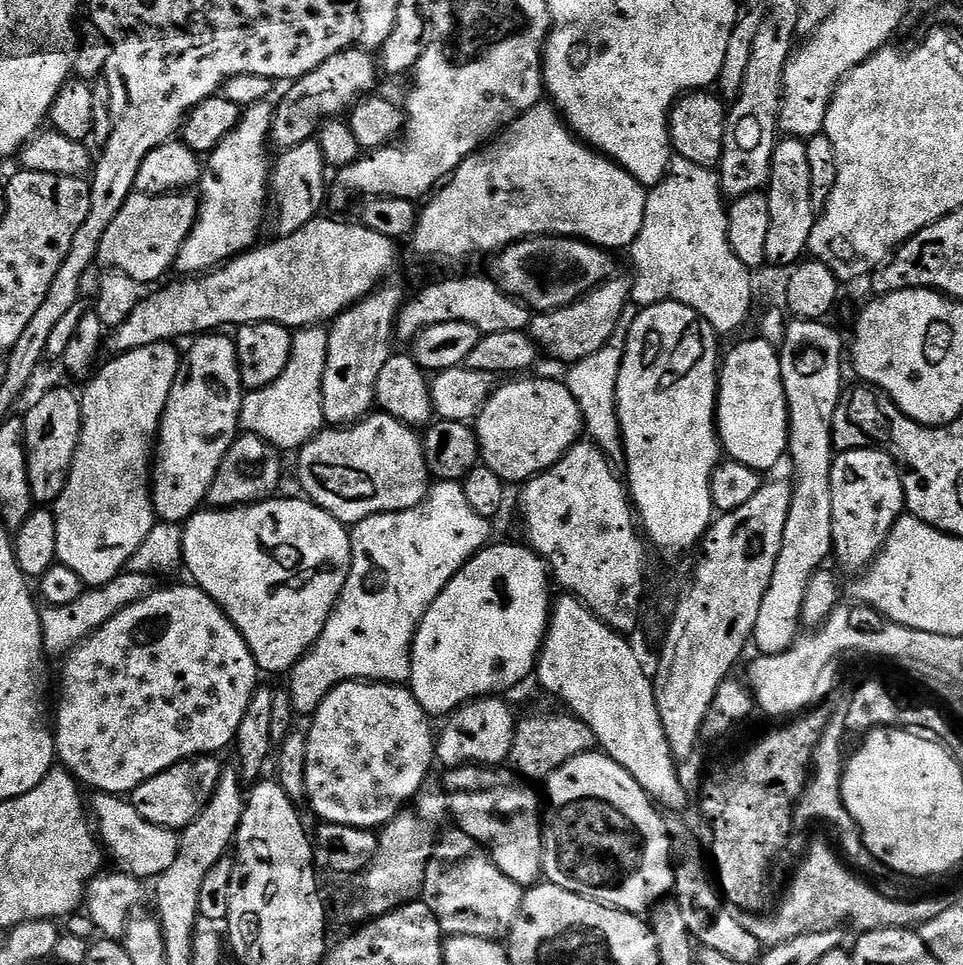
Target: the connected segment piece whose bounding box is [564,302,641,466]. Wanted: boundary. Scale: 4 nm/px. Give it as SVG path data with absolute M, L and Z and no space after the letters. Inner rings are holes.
M631 302L625 304L619 318L619 326L608 339L606 346L590 357L584 358L567 369L564 383L579 404L583 414L585 431L596 443L604 454L612 461L613 465L624 464L624 440L621 438L620 416L617 414L617 384L618 374L621 370L621 360L624 357L625 343L628 341L628 330L631 328L640 313L639 304Z

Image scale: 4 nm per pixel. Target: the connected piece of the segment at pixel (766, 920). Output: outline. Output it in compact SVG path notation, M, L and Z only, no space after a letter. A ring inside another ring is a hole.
M816 848L812 852L812 860L804 860L800 864L800 869L796 872L796 877L792 880L792 889L789 890L788 893L784 896L784 901L780 904L780 909L777 912L772 912L769 916L764 916L765 914L744 914L740 916L740 921L742 922L742 926L746 926L746 930L750 930L750 934L754 934L754 938L760 945L762 945L765 949L769 948L777 948L779 944L785 944L788 940L793 940L794 938L798 938L802 934L806 934L807 932L814 932L821 928L829 927L833 922L840 922L836 920L845 920L848 924L853 924L854 927L857 928L857 933L863 934L866 932L873 932L874 930L882 930L883 928L907 928L909 930L915 929L917 926L921 924L925 924L926 922L930 922L934 918L938 916L938 914L942 914L942 910L945 908L945 901L940 900L895 900L892 896L883 896L882 893L879 892L876 888L871 888L870 885L867 884L864 880L859 880L858 877L855 876L852 872L847 872L846 869L843 868L842 865L836 861L837 853L833 851L831 852L828 848Z

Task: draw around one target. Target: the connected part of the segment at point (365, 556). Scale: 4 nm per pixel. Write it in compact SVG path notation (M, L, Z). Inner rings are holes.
M459 480L433 483L427 498L410 510L383 512L351 525L352 569L346 578L346 586L336 600L322 634L293 666L292 681L286 684L294 712L301 717L311 717L330 690L349 680L407 685L412 678L412 639L416 636L416 627L454 574L458 574L464 563L480 549L488 547L493 539L492 527L493 521L482 518L482 514L475 512L470 502L466 502L464 485Z

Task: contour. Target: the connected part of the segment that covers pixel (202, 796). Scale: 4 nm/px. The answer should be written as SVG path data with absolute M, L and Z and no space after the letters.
M215 755L211 756L192 756L188 760L178 762L166 770L162 770L154 778L142 782L130 793L130 799L134 810L146 818L154 826L182 830L206 810L210 798L220 781L222 764L219 764Z

